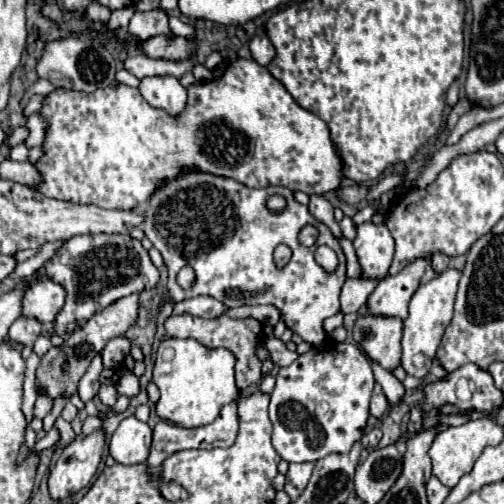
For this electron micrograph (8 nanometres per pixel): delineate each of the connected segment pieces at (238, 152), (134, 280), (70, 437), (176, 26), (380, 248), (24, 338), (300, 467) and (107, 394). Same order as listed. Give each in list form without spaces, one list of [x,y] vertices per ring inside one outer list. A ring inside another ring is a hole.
[[[236,59],[232,65],[228,65],[224,69],[224,73],[218,77],[218,79],[212,79],[212,81],[206,81],[206,83],[198,83],[198,85],[192,85],[188,89],[188,103],[186,103],[186,109],[180,117],[170,117],[166,115],[164,111],[160,109],[154,109],[150,107],[144,97],[140,95],[138,89],[134,87],[128,87],[128,85],[118,85],[116,89],[114,87],[106,87],[106,89],[98,89],[94,93],[80,93],[80,91],[66,91],[66,89],[56,89],[54,93],[48,95],[44,107],[42,107],[42,113],[46,115],[46,119],[50,121],[50,127],[46,131],[46,141],[44,141],[44,157],[36,163],[36,167],[40,169],[42,177],[44,177],[44,183],[38,187],[40,193],[44,193],[46,197],[52,197],[52,199],[62,199],[62,201],[70,201],[70,203],[94,203],[96,207],[102,207],[102,209],[134,209],[136,203],[142,203],[142,201],[148,201],[150,193],[166,179],[174,179],[176,175],[180,175],[184,169],[194,169],[198,167],[200,171],[206,171],[206,173],[214,173],[214,175],[222,175],[222,177],[232,177],[240,183],[244,183],[246,187],[268,187],[268,185],[282,185],[282,187],[288,187],[292,191],[302,191],[306,195],[324,195],[324,193],[330,193],[330,191],[336,191],[340,187],[340,181],[342,181],[342,159],[338,155],[338,149],[336,145],[332,143],[332,137],[330,137],[330,131],[328,131],[328,125],[314,113],[302,109],[294,99],[292,95],[286,91],[286,87],[274,79],[270,75],[270,71],[262,65],[258,65],[254,59]]]
[[[80,235],[72,237],[54,259],[50,259],[42,267],[46,277],[62,283],[66,287],[66,303],[56,317],[56,335],[64,335],[84,325],[94,313],[102,311],[110,303],[120,297],[128,297],[130,293],[140,293],[144,289],[152,289],[160,281],[158,269],[152,265],[148,251],[140,245],[140,241],[128,235]]]
[[[61,416],[56,419],[54,426],[58,429],[62,437],[58,443],[57,449],[64,449],[75,439],[76,434],[71,424],[63,420]]]
[[[170,17],[170,29],[174,35],[178,37],[184,37],[188,41],[196,41],[196,29],[192,25],[186,25],[182,23],[178,17]]]
[[[372,221],[358,225],[354,249],[364,277],[384,279],[388,275],[394,257],[394,241],[386,225],[374,225]]]
[[[20,317],[12,323],[10,327],[10,339],[14,343],[20,343],[20,345],[34,345],[36,337],[40,335],[42,331],[42,323],[36,321],[34,317]]]
[[[290,463],[284,491],[290,495],[292,501],[296,501],[296,497],[300,497],[300,493],[306,489],[312,469],[314,469],[314,463]]]
[[[101,385],[100,390],[98,392],[98,396],[105,406],[111,408],[116,403],[118,398],[118,393],[115,388],[115,385]]]

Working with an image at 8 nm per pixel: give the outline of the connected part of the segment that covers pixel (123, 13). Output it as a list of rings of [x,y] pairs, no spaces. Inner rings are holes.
[[[124,7],[124,9],[118,9],[112,13],[110,21],[108,21],[108,31],[114,31],[114,29],[126,29],[128,27],[128,21],[130,17],[134,15],[134,7]]]

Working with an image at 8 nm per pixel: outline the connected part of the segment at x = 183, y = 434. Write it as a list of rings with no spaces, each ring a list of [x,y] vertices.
[[[228,403],[224,409],[220,409],[220,415],[202,427],[192,427],[184,429],[180,425],[172,425],[170,421],[158,421],[154,427],[154,439],[152,439],[152,449],[146,459],[148,473],[152,477],[160,477],[162,473],[162,463],[168,459],[172,453],[184,451],[184,449],[214,449],[214,447],[230,447],[238,435],[238,417],[236,417],[236,403]]]

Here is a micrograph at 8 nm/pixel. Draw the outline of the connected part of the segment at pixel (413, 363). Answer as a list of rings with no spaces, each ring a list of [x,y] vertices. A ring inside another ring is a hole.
[[[446,269],[432,281],[420,285],[418,291],[414,293],[414,297],[410,299],[408,317],[404,319],[404,337],[402,337],[402,367],[408,375],[422,379],[430,371],[432,359],[436,355],[436,349],[444,335],[444,329],[448,327],[448,323],[452,319],[452,307],[454,307],[454,297],[456,297],[456,289],[458,289],[458,279],[460,279],[460,271]],[[416,355],[422,355],[422,361],[416,361]]]

